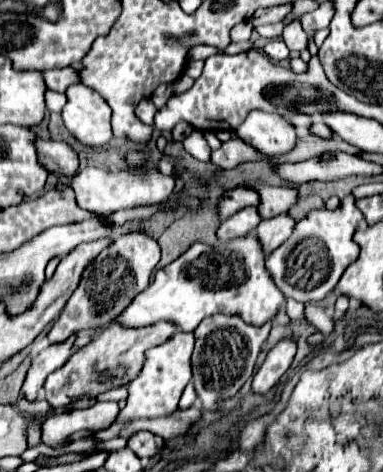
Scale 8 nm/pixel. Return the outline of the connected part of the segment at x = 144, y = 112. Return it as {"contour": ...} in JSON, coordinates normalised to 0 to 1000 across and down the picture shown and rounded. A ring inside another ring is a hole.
{"contour":[[[394,208],[368,212],[352,231],[352,244],[384,265],[399,263],[402,244],[407,237],[410,229],[399,220]]]}

